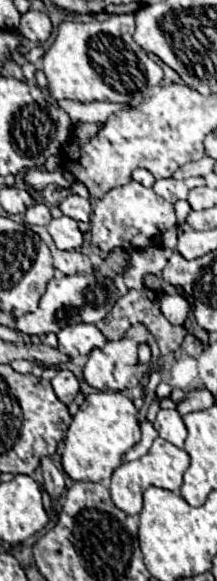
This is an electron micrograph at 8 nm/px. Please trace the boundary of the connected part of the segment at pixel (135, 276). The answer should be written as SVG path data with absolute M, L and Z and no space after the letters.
M146 247L130 253L130 259L124 267L124 283L128 289L142 289L142 277L147 273L160 276L167 262L163 253L168 253L166 247Z

